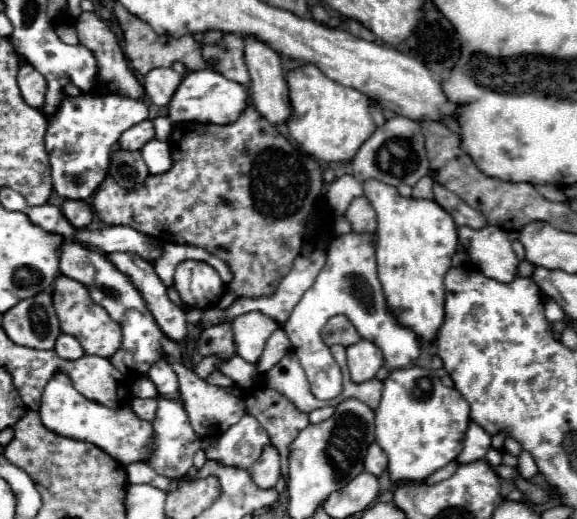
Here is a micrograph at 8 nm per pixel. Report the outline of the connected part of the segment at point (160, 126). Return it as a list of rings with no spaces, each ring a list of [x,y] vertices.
[[[157,117],[153,121],[155,121],[155,139],[167,141],[171,135],[171,129],[173,129],[173,123],[169,121],[169,117]]]

